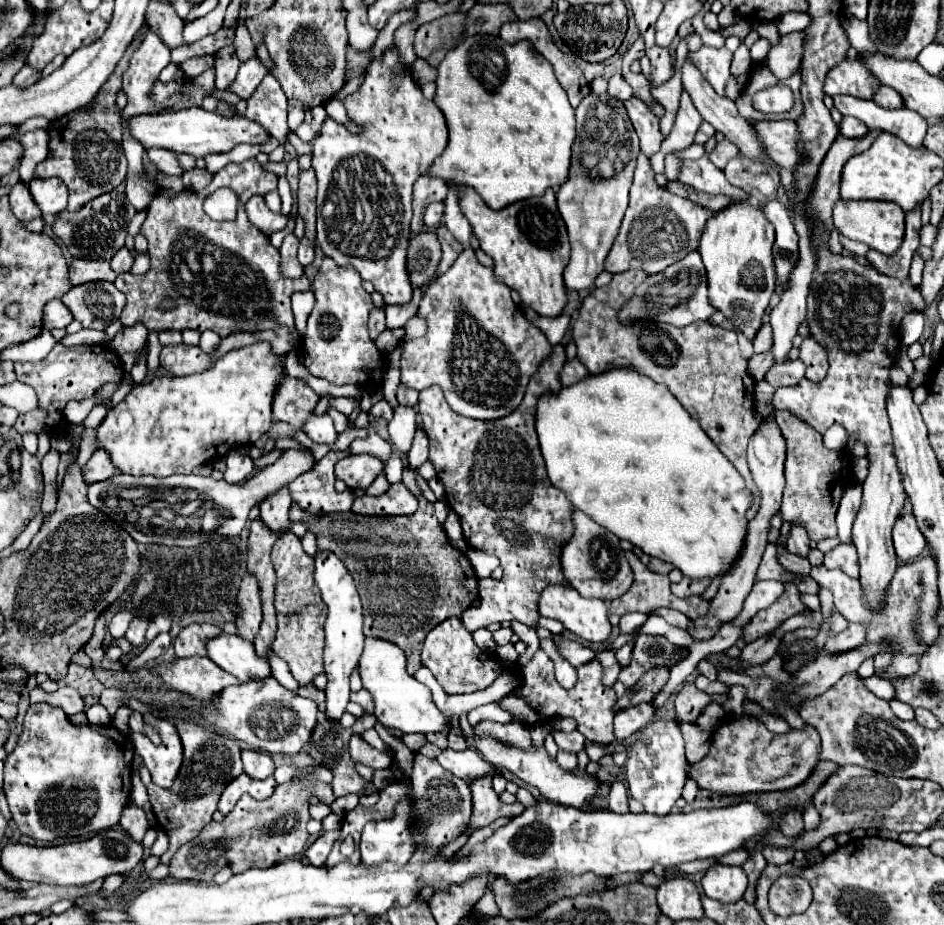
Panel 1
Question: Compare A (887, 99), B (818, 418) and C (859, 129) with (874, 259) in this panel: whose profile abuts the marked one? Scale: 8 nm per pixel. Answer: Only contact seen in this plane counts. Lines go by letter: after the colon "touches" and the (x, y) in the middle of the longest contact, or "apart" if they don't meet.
A: apart
B: touches (887, 275)
C: apart

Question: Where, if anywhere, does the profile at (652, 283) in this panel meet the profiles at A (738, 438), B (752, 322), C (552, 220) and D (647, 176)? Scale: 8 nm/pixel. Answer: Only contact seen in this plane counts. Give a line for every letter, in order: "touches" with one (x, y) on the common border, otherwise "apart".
A: touches (650, 321)
B: touches (706, 281)
C: apart
D: touches (673, 263)

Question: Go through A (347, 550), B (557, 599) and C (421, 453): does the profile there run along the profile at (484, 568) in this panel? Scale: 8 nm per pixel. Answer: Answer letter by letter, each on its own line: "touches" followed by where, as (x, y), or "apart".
A: touches (471, 565)
B: apart
C: apart

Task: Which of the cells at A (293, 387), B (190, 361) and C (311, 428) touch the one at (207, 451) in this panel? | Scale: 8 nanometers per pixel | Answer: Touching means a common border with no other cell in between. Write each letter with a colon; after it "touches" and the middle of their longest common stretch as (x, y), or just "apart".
A: touches (273, 397)
B: touches (195, 373)
C: apart

